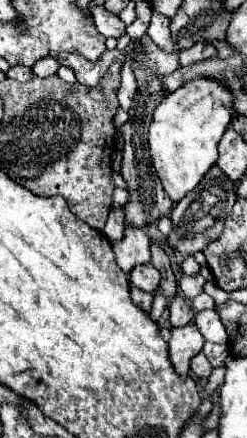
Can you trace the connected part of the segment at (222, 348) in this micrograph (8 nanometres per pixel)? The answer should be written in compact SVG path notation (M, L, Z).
M205 343L205 345L203 345L203 353L205 353L205 357L209 359L209 363L211 363L213 367L221 367L221 365L225 363L227 355L229 355L229 349L227 349L227 345Z

